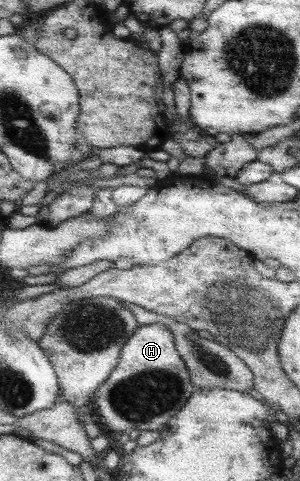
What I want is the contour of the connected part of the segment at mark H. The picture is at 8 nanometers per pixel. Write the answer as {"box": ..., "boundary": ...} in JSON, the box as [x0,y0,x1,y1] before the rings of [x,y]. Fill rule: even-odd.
{"box":[95,325,196,436],"boundary":[[[167,325],[138,326],[122,346],[115,368],[95,391],[101,422],[126,436],[131,430],[162,431],[196,388]]]}

